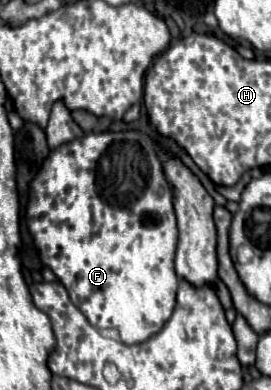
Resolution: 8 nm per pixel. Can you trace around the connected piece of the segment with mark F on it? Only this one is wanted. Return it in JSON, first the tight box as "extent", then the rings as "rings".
{"extent":[26,131,178,345],"rings":[[[124,131],[124,133],[86,133],[82,139],[74,139],[72,143],[66,143],[52,151],[48,159],[44,161],[40,173],[30,183],[30,195],[26,205],[26,223],[34,237],[34,243],[40,251],[40,257],[46,267],[54,271],[54,275],[60,279],[60,283],[66,287],[72,303],[86,315],[92,327],[96,329],[108,329],[116,327],[120,331],[120,337],[126,345],[142,343],[150,335],[158,333],[164,323],[170,319],[174,305],[176,305],[176,289],[178,289],[178,277],[174,273],[174,255],[176,255],[176,243],[178,243],[178,229],[176,229],[176,215],[172,205],[172,189],[162,173],[162,163],[154,151],[154,145],[148,141],[146,135],[138,131]]]}

